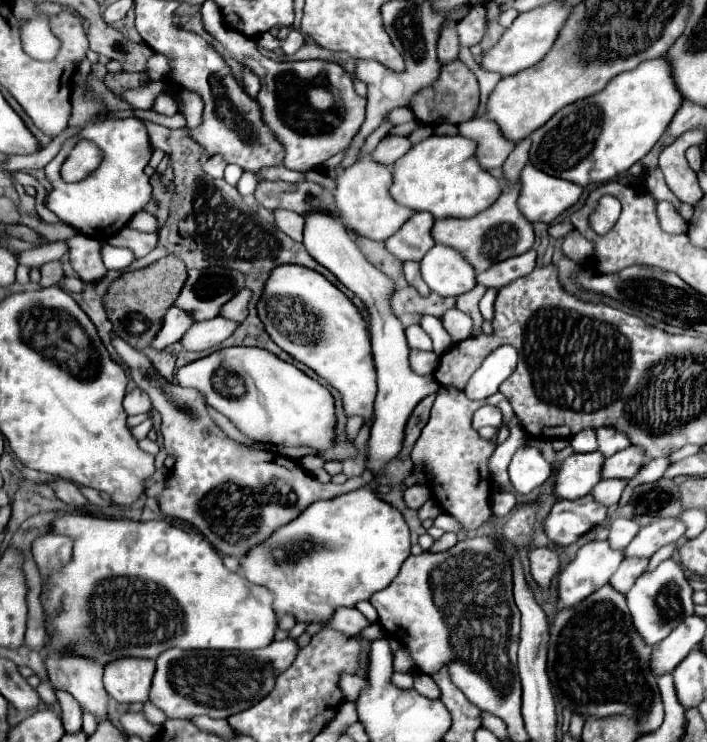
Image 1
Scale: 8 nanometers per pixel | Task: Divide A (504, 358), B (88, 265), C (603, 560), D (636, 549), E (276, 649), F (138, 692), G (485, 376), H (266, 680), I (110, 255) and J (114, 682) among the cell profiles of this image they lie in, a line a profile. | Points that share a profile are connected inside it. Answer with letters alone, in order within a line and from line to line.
A G
B
C
D
E H
F J
I

